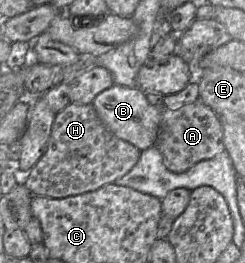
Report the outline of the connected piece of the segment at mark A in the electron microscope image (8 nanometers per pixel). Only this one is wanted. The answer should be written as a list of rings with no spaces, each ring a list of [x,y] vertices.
[[[199,99],[176,108],[162,107],[162,117],[156,146],[162,154],[164,166],[173,173],[183,173],[196,163],[211,159],[225,150],[222,125],[219,117],[210,107],[202,103]]]

